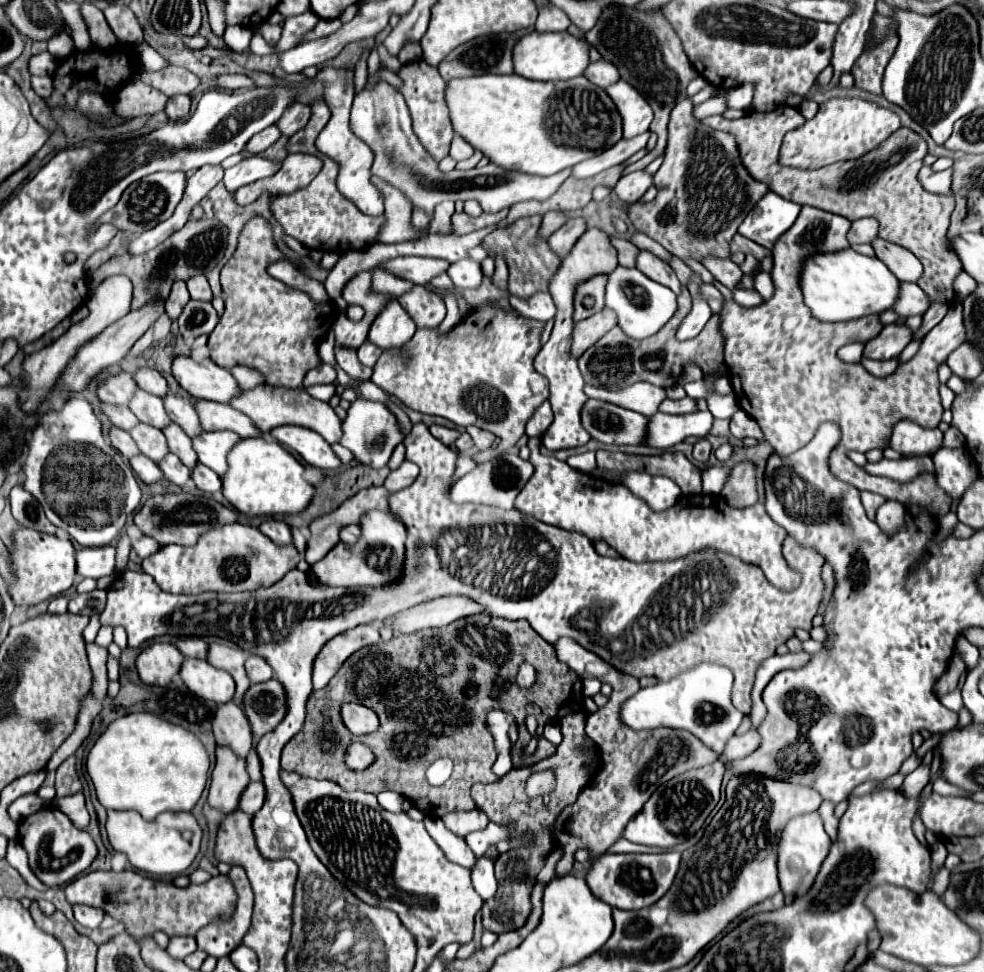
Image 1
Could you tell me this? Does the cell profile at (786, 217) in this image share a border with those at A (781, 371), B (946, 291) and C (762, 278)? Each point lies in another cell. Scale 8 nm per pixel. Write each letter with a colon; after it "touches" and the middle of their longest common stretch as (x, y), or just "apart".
A: touches (789, 228)
B: touches (786, 198)
C: apart

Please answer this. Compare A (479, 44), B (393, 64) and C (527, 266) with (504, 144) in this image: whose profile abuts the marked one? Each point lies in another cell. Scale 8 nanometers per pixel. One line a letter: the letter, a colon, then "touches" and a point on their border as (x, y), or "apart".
A: touches (480, 74)
B: apart
C: apart

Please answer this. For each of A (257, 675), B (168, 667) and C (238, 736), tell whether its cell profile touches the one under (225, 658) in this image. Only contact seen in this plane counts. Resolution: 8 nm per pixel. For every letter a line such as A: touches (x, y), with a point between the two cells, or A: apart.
A: touches (246, 670)
B: apart
C: touches (237, 704)

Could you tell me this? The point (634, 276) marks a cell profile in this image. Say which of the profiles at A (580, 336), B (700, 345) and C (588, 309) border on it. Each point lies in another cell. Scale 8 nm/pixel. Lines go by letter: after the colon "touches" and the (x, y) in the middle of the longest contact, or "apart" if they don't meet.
A: touches (615, 314)
B: touches (657, 330)
C: touches (604, 291)

